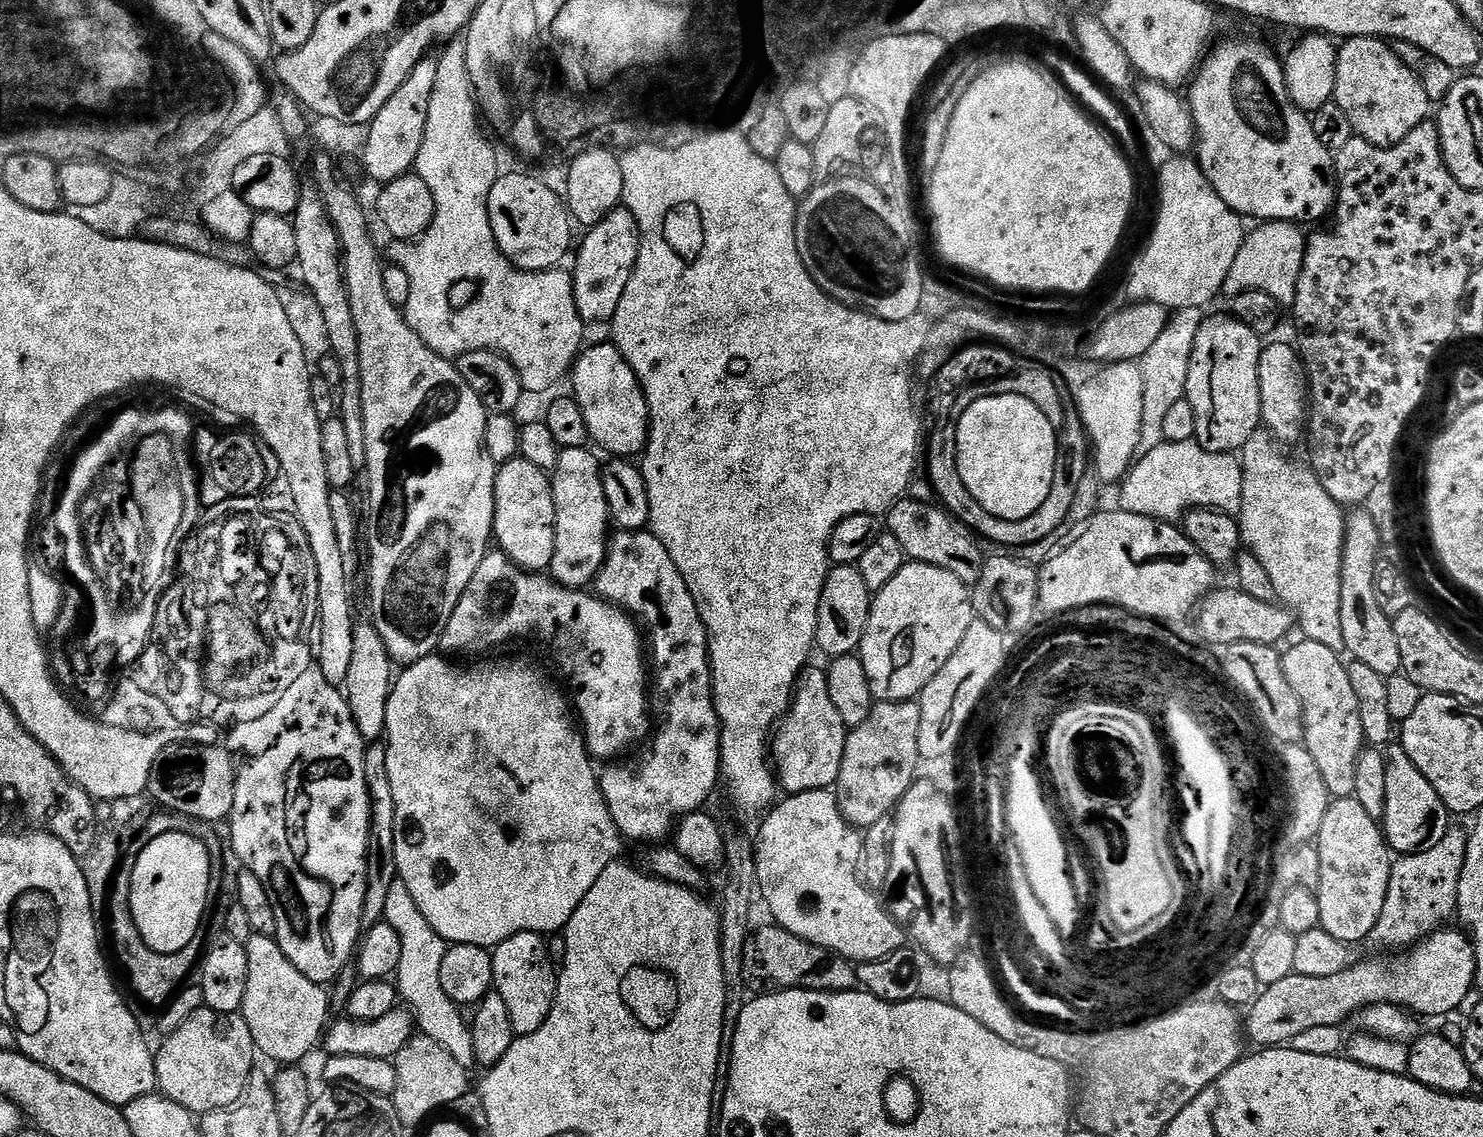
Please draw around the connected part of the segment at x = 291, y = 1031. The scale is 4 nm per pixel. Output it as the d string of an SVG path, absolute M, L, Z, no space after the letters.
M253 934L247 946L250 958L250 978L246 978L246 998L242 1015L246 1026L250 1026L250 1034L256 1043L257 1053L261 1057L269 1056L270 1059L277 1060L277 1065L280 1066L299 1065L301 1063L299 1060L303 1056L310 1055L315 1044L317 1047L321 1043L326 1031L326 1025L330 1020L328 996L324 993L327 991L321 985L310 982L310 978L306 978L306 974L302 974L302 970L294 966L294 962L290 962L290 958L282 954L280 945L273 937Z

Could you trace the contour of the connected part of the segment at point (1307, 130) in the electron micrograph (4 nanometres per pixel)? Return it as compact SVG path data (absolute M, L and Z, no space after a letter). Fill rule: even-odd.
M1232 36L1229 40L1217 39L1211 45L1210 51L1205 55L1204 59L1200 61L1200 66L1191 77L1187 88L1186 99L1188 108L1192 111L1192 121L1196 127L1195 159L1206 174L1210 186L1214 186L1214 190L1218 190L1218 198L1222 198L1222 202L1226 202L1226 206L1230 206L1230 210L1234 210L1241 218L1253 216L1253 221L1256 222L1291 220L1301 226L1309 226L1308 224L1322 219L1327 212L1329 215L1335 209L1336 161L1334 154L1330 150L1326 150L1326 146L1322 146L1322 142L1318 142L1309 113L1302 111L1290 98L1281 57L1276 57L1262 41L1255 40L1252 36Z

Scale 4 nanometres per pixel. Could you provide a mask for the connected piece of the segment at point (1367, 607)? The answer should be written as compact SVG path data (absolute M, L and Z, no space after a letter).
M1358 508L1349 513L1345 519L1345 538L1342 560L1342 592L1341 595L1341 621L1344 648L1350 652L1350 656L1363 662L1370 670L1375 670L1385 678L1397 675L1401 670L1401 654L1398 645L1398 636L1394 633L1391 617L1382 613L1378 605L1377 595L1374 594L1374 570L1376 562L1380 558L1380 525L1375 515L1370 516L1366 508Z

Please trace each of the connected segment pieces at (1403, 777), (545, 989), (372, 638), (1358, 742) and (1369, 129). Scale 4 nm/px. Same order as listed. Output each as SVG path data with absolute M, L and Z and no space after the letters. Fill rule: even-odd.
M1402 746L1387 749L1388 765L1386 766L1386 810L1382 821L1382 831L1389 849L1400 856L1409 856L1430 846L1438 846L1446 838L1450 827L1450 809L1438 798L1438 790L1426 782L1422 770L1410 762L1410 754Z
M519 932L514 938L497 944L492 952L492 983L510 1009L512 1031L516 1036L529 1036L546 1022L556 997L557 965L550 958L545 937L539 932Z
M365 622L362 626L357 625L353 632L355 638L349 673L342 686L351 713L354 715L355 725L358 726L364 741L371 742L385 735L386 702L389 700L394 682L394 671L392 672L394 666L375 626Z
M1307 638L1301 639L1301 644L1296 644L1287 653L1283 653L1284 673L1286 682L1294 686L1294 694L1298 694L1298 702L1302 702L1304 715L1304 747L1310 750L1322 779L1326 782L1329 797L1337 800L1346 800L1354 797L1354 770L1358 770L1358 758L1366 747L1362 718L1358 715L1358 698L1350 687L1350 674L1348 664L1340 661L1340 652L1330 650L1330 646L1322 646L1322 642L1314 642Z
M1353 36L1339 45L1334 102L1350 118L1353 133L1379 148L1402 142L1410 130L1429 119L1430 101L1422 82L1396 56L1391 43L1375 36Z

